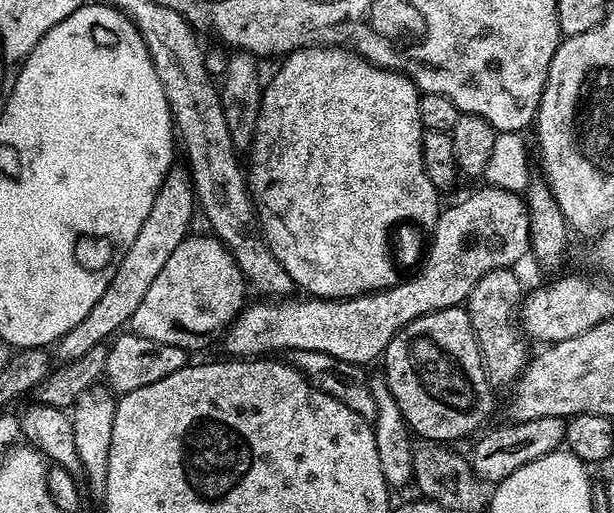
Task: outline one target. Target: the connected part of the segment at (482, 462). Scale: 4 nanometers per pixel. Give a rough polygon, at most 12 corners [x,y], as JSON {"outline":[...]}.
{"outline":[[559,416],[476,437],[473,472],[489,486],[565,442]]}

